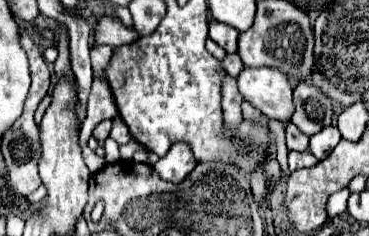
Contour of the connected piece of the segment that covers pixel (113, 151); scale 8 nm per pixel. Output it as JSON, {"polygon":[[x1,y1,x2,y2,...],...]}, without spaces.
{"polygon":[[110,137,105,140,104,149,106,151,105,161,107,164,116,163,121,160,119,145]]}

